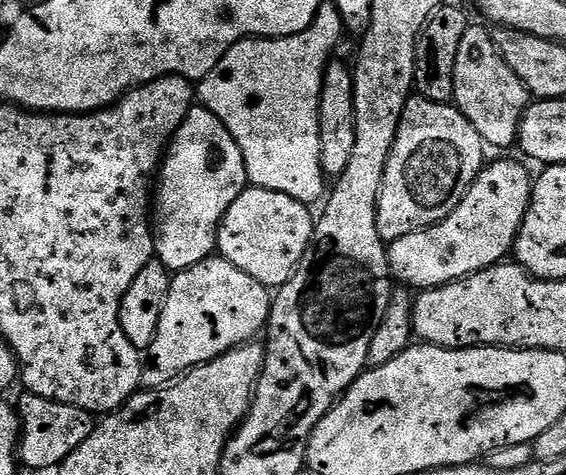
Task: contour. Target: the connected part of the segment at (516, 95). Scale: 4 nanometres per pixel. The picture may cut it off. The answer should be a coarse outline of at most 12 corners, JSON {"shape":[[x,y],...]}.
{"shape":[[469,27],[453,104],[490,149],[514,147],[531,97],[494,33]]}

